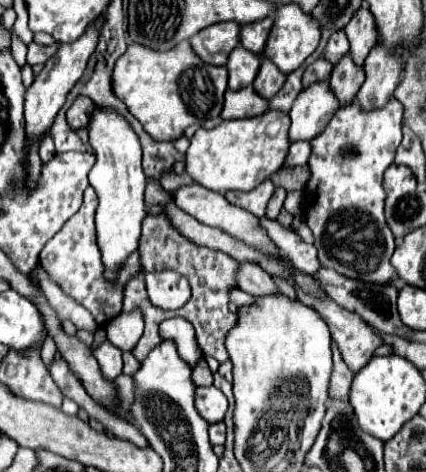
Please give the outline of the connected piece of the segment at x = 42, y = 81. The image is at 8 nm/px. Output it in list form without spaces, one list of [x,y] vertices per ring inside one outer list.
[[[99,18],[99,20],[91,22],[91,28],[87,28],[87,32],[83,32],[83,36],[79,36],[79,40],[75,40],[71,44],[59,44],[57,52],[45,62],[41,74],[27,88],[27,94],[25,94],[25,122],[27,122],[27,136],[29,136],[27,146],[31,146],[33,140],[41,140],[43,134],[49,132],[53,118],[59,112],[59,108],[65,104],[69,90],[81,78],[81,74],[87,66],[87,60],[99,42],[103,24],[105,24],[105,18]]]

